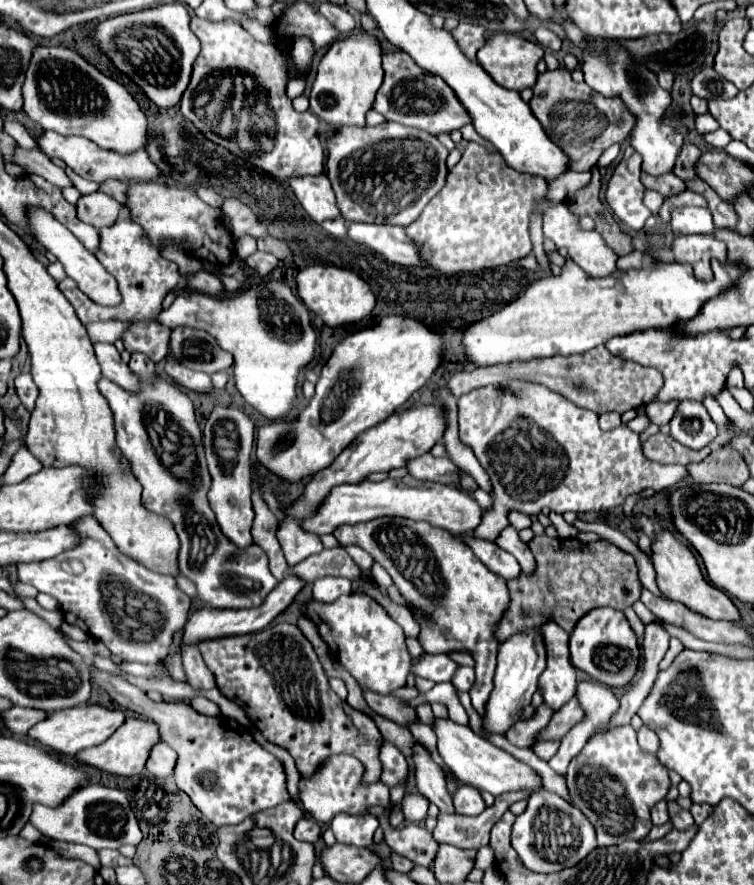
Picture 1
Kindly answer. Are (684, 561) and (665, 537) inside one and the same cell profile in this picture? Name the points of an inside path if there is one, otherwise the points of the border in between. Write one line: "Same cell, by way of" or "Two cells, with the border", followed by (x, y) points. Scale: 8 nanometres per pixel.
Same cell, by way of (668, 553)

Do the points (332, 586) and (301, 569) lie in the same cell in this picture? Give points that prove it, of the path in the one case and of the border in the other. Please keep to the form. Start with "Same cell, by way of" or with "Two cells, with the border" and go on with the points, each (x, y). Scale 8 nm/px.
Two cells, with the border (312, 584), (317, 579), (325, 578), (328, 576), (339, 576), (342, 578), (348, 578), (348, 580), (352, 581)

